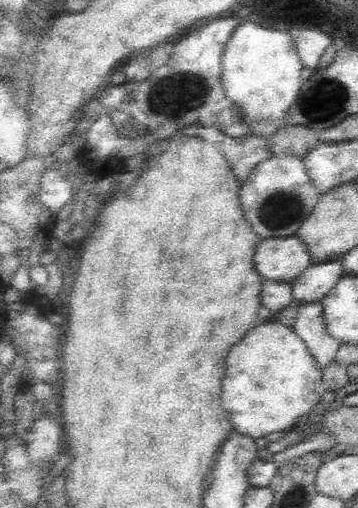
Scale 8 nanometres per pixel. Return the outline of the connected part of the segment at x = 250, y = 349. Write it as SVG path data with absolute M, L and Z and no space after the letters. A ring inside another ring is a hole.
M259 323L253 327L227 355L227 371L221 389L221 407L227 411L235 432L254 440L277 431L291 431L303 420L311 421L319 412L321 396L325 393L322 369L315 362L305 342L291 326L279 323Z

